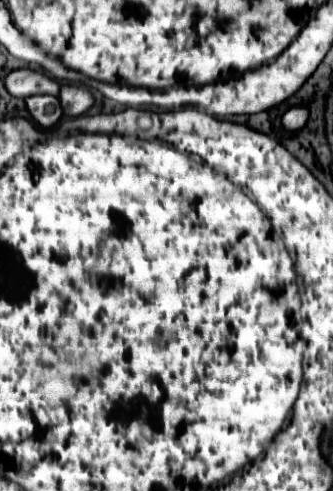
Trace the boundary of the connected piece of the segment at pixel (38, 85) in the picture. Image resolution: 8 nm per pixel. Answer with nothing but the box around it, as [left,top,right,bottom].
[4,69,60,97]

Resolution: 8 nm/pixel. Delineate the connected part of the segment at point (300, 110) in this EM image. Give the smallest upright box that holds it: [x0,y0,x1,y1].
[282,107,310,131]

